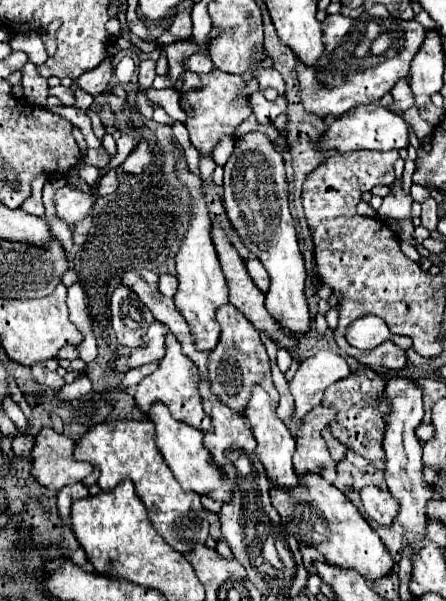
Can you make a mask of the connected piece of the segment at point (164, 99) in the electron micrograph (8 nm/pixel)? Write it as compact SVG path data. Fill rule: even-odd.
M174 88L146 90L146 95L154 104L159 104L165 112L174 120L185 123L187 117L185 112L179 106L179 92Z

